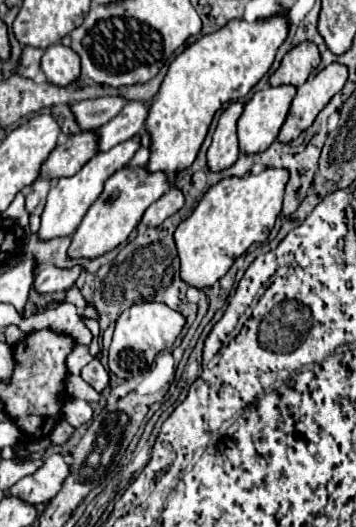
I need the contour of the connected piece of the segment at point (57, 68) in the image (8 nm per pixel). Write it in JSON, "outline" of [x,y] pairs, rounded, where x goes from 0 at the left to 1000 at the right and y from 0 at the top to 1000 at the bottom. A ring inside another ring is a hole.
{"outline":[[[140,85],[118,104],[118,135],[146,161],[185,165],[225,142],[225,108],[197,89]]]}

